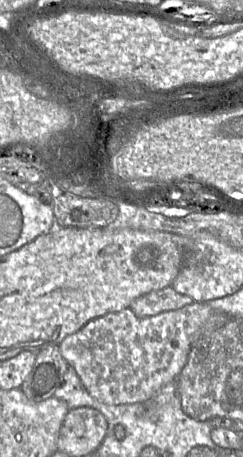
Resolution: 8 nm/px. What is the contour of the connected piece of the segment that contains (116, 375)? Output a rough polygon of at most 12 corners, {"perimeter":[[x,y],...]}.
{"perimeter":[[128,307],[58,345],[88,393],[143,403],[214,313]]}

